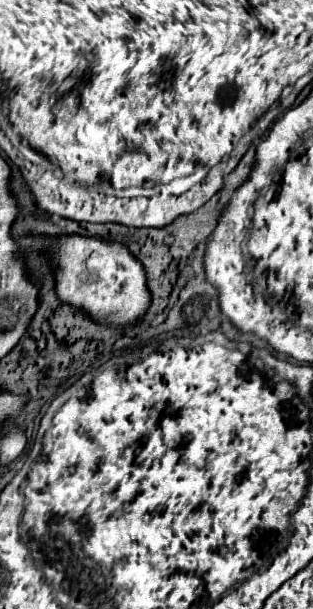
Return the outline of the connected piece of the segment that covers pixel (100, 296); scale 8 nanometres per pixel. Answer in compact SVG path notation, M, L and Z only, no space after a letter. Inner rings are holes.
M80 235L56 239L52 261L56 263L56 293L60 301L82 307L92 319L106 325L126 325L138 321L150 307L150 291L142 263L120 243L88 239Z

